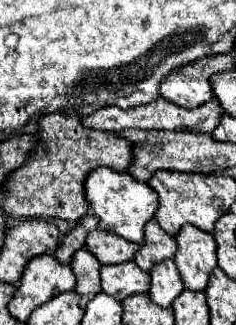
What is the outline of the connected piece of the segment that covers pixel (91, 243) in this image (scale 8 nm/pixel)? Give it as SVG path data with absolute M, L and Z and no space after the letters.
M94 229L86 237L86 247L88 251L102 263L102 265L116 265L122 261L132 261L138 245L130 243L118 235Z

